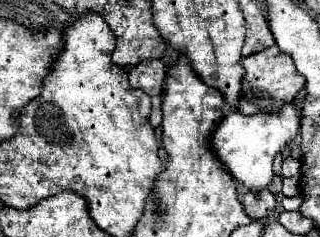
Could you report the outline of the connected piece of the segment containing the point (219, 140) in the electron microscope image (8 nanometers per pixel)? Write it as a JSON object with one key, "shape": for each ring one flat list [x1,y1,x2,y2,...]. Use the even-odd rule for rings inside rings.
{"shape":[[291,103,281,109,281,113,259,113,243,115,239,111,225,111,223,119,217,123,209,137,211,151,217,155,223,169,247,189,263,189,273,179,273,159,279,151,291,143,301,127,301,109]]}

